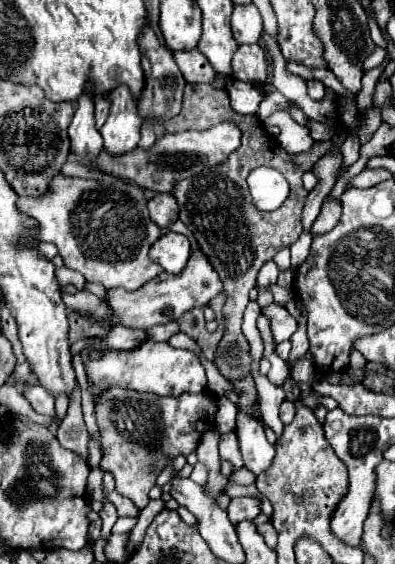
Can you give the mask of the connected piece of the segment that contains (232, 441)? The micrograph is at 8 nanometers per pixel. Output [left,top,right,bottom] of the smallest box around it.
[219,431,242,473]

